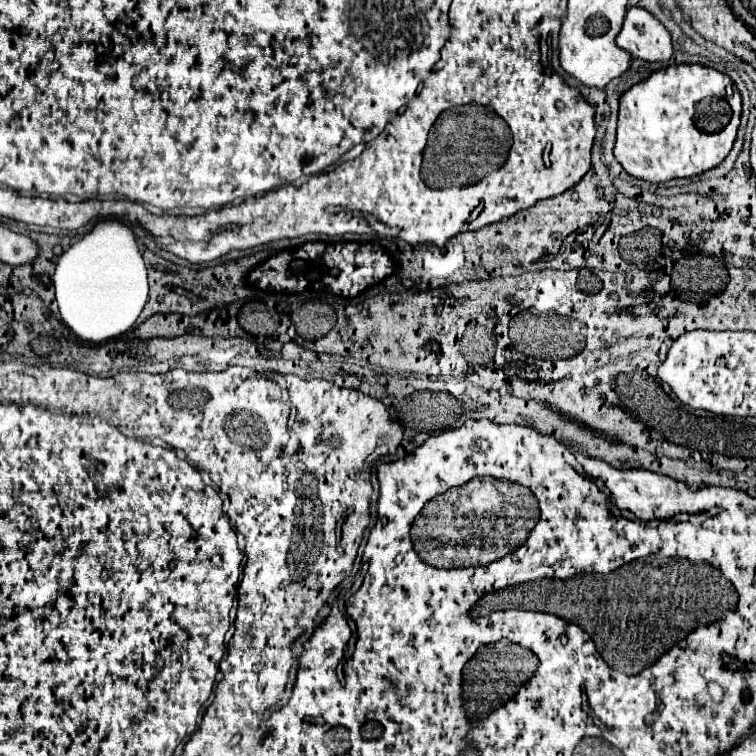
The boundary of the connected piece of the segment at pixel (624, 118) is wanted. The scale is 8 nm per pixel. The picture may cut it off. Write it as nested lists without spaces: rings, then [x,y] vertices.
[[[670,65],[622,95],[614,155],[626,173],[644,181],[692,177],[726,159],[736,139],[740,113],[740,91],[728,75],[706,65]]]

